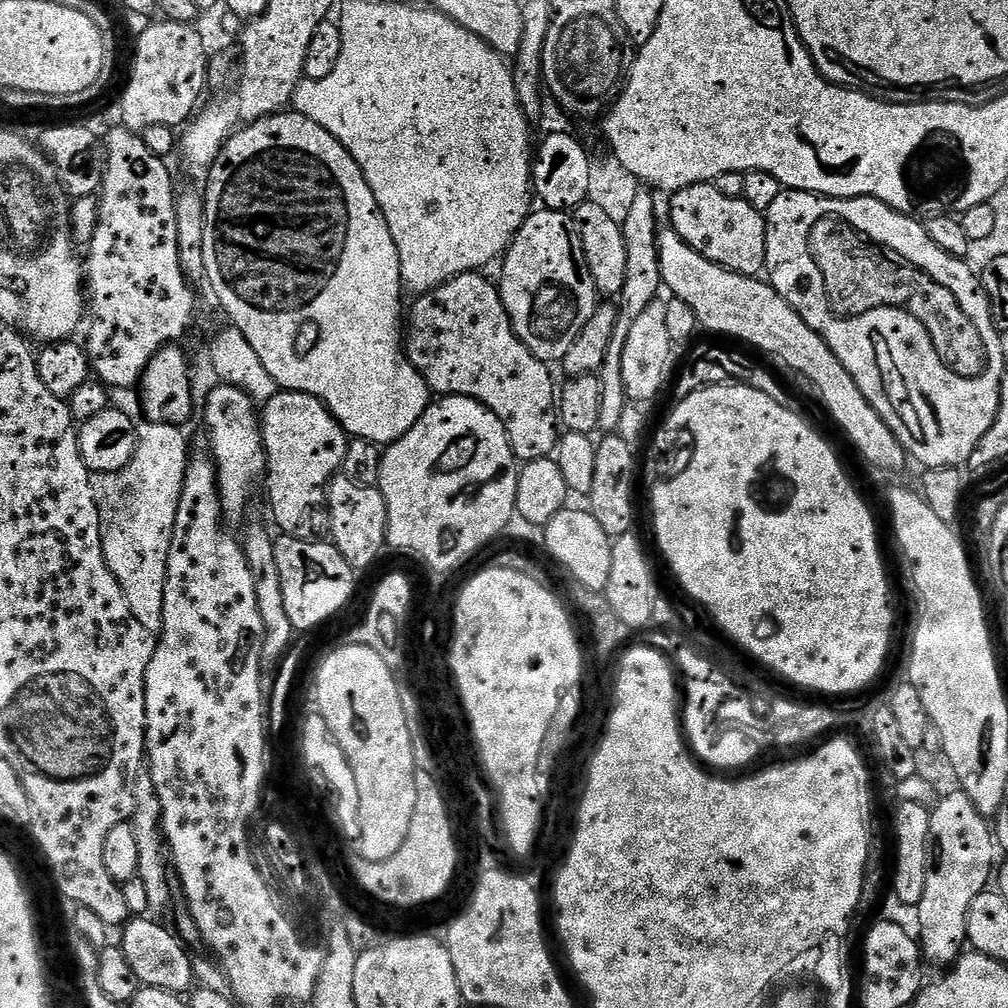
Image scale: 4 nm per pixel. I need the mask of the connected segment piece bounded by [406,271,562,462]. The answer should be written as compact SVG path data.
M479 271L463 272L461 276L455 276L452 280L447 280L444 284L439 284L430 291L417 295L416 300L412 304L412 313L406 316L406 355L408 361L418 370L418 374L422 374L422 378L428 384L429 389L433 393L445 396L465 396L471 400L477 400L482 406L489 408L498 418L498 422L502 422L502 426L508 435L508 441L512 447L512 452L516 456L517 461L527 462L529 460L547 460L555 453L556 442L560 439L562 432L558 427L558 388L552 385L552 372L545 361L540 360L533 354L528 347L525 346L518 337L516 331L512 328L510 318L506 314L506 306L500 297L499 287L495 283L492 284Z

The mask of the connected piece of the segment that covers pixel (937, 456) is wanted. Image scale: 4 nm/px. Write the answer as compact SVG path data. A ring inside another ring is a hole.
M781 190L774 206L770 206L766 213L766 219L768 225L764 267L767 283L771 284L773 290L804 319L806 326L810 326L810 330L818 333L826 342L826 346L834 350L838 362L842 362L842 366L850 370L850 378L858 382L858 390L862 390L866 402L870 402L870 406L874 406L874 410L884 419L886 426L890 426L890 430L904 447L905 453L911 459L913 456L918 463L924 464L925 469L967 465L970 454L974 454L978 442L986 438L986 430L994 426L994 418L1000 405L1002 374L1006 371L1004 340L1000 337L1003 335L992 317L992 307L981 277L970 270L964 258L946 254L942 246L937 246L934 238L930 238L930 234L917 217L902 214L869 196L838 200L835 196L818 196L815 192Z

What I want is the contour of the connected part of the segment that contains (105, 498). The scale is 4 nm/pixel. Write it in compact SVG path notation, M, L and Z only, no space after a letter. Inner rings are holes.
M144 422L139 425L136 453L127 468L120 472L110 472L98 484L98 503L100 506L100 522L104 538L104 557L108 569L114 574L118 586L122 586L122 594L126 594L126 602L130 602L130 610L134 610L134 618L156 634L162 622L162 598L166 574L166 558L172 537L174 514L180 491L184 485L184 474L188 469L190 453L184 438L183 427L175 424L154 424Z

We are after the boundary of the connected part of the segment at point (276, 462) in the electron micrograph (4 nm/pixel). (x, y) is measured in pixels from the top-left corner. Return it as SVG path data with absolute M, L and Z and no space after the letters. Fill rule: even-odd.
M280 390L276 396L262 404L262 415L258 423L264 449L266 484L268 480L268 508L272 511L272 520L280 527L281 533L299 533L299 528L304 524L304 516L311 514L315 504L325 503L328 481L341 471L350 437L333 418L332 411L317 396L305 392Z

